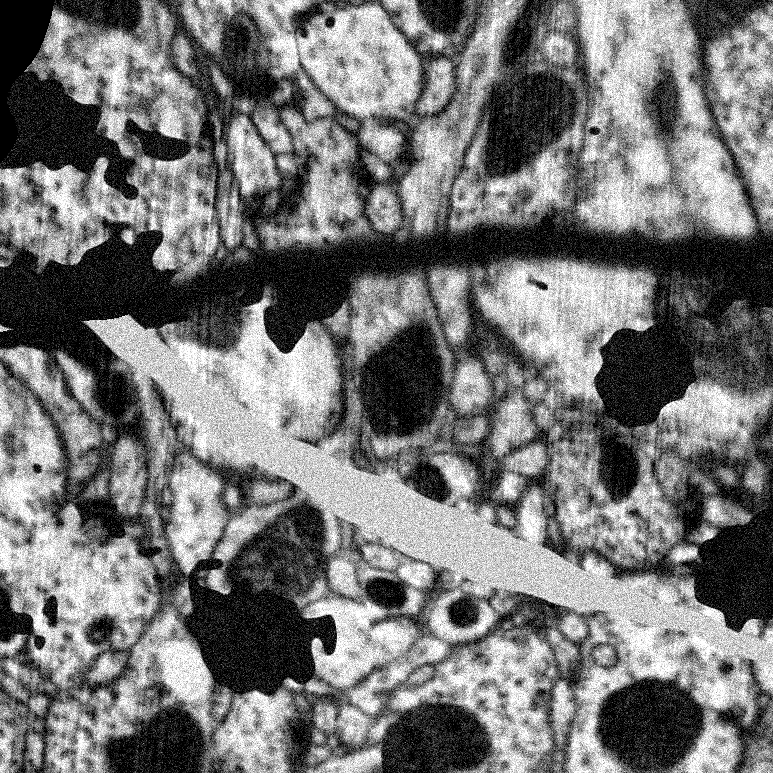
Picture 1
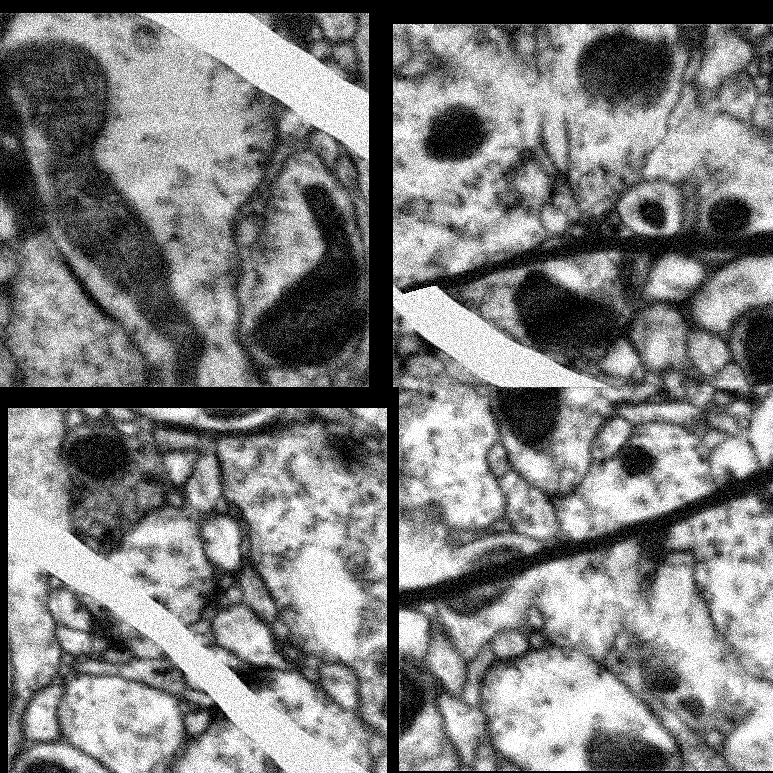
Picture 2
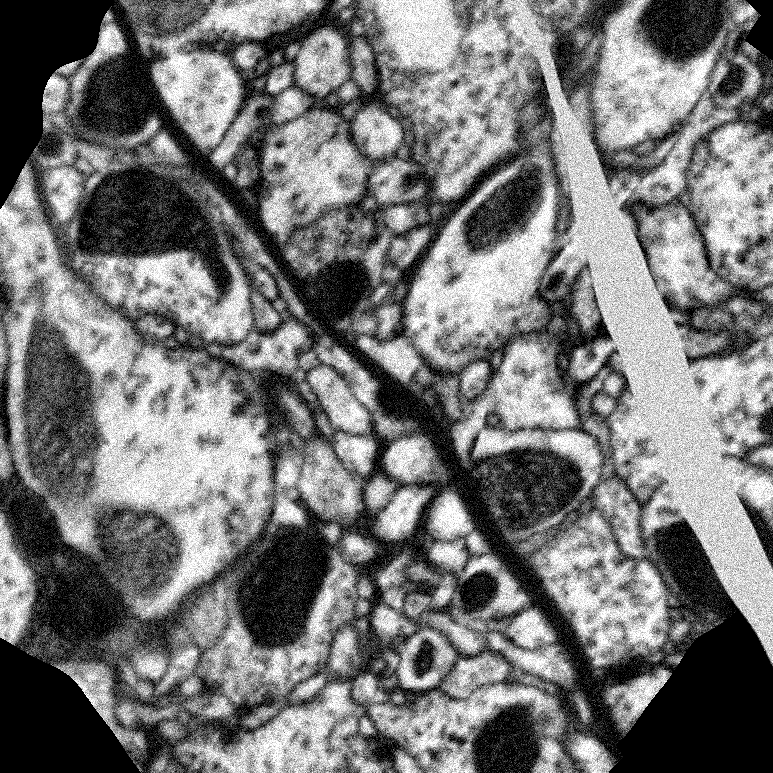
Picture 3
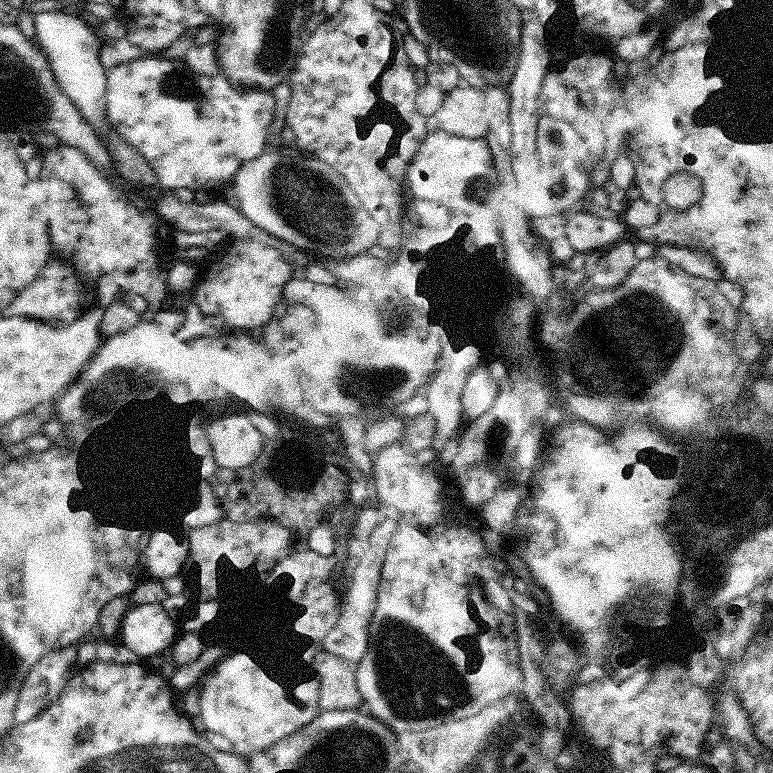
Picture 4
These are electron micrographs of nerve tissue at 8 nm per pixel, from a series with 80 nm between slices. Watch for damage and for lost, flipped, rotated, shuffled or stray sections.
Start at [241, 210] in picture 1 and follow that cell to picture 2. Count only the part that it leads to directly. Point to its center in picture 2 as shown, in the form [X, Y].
[254, 593]

